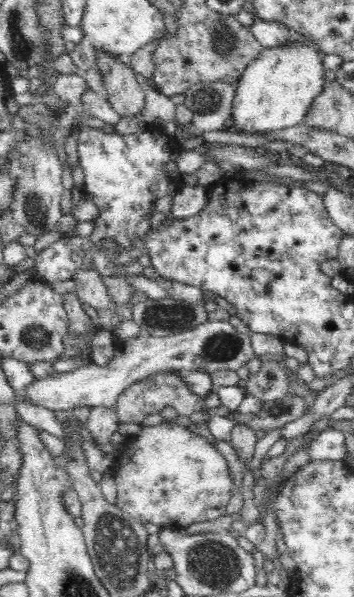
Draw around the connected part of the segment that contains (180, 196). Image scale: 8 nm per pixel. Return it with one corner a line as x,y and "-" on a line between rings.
182,184
172,198
173,217
182,219
200,213
208,203
209,190
209,187
200,184
195,186

